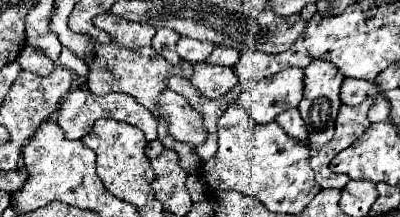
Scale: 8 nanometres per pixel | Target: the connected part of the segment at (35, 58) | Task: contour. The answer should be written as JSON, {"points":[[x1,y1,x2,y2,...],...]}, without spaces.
{"points":[[27,45,21,53,19,53,19,65,21,69,27,69,31,73,37,75,47,75,47,71,51,71,55,67,55,61,51,61,41,49]]}

